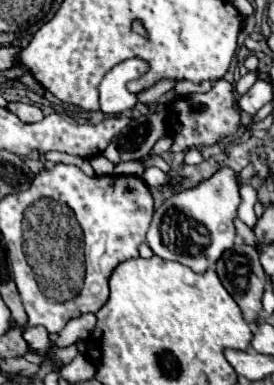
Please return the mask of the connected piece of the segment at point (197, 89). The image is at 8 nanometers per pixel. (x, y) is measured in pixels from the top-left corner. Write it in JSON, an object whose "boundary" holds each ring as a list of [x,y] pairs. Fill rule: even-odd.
{"boundary":[[[176,81],[174,85],[174,93],[176,97],[188,97],[192,93],[206,93],[212,88],[210,81],[205,81],[202,85],[194,85],[190,81]]]}

